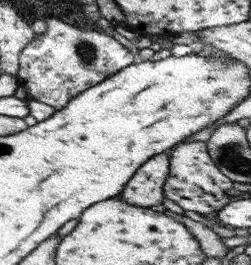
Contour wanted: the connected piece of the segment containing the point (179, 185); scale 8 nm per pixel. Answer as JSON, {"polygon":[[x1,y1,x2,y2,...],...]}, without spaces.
{"polygon":[[204,141,179,142,172,147,169,155,169,170,163,185,163,197,172,201,183,211,194,211,201,216,212,214,231,202,231,196,226,193,232,189,233,181,220,173,208,155]]}

